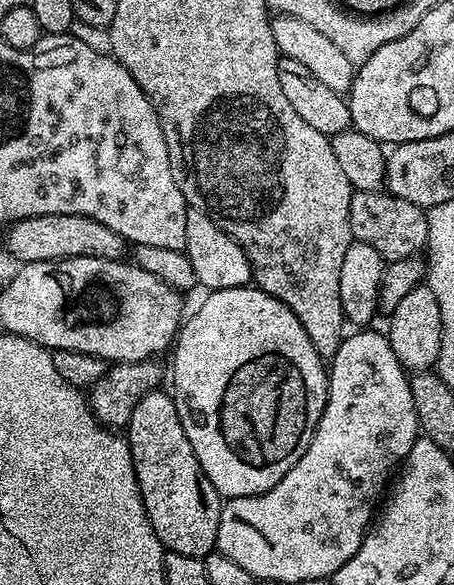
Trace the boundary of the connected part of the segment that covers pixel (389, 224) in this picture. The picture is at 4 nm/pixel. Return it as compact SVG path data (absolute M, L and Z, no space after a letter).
M353 190L350 197L350 233L355 242L378 249L384 260L393 263L419 256L427 248L428 216L425 208L402 201L402 197L389 195L387 190Z

